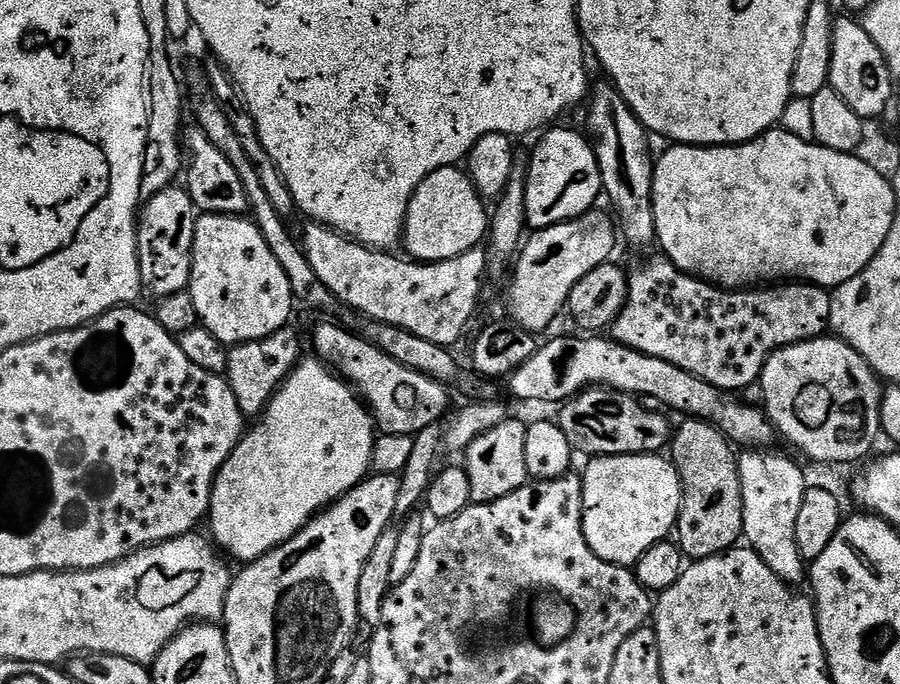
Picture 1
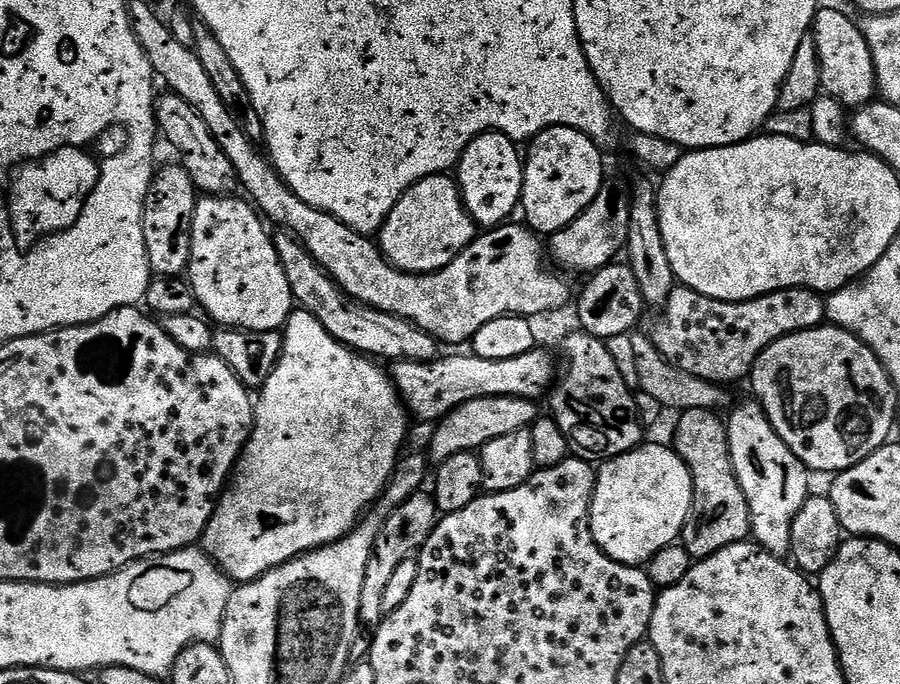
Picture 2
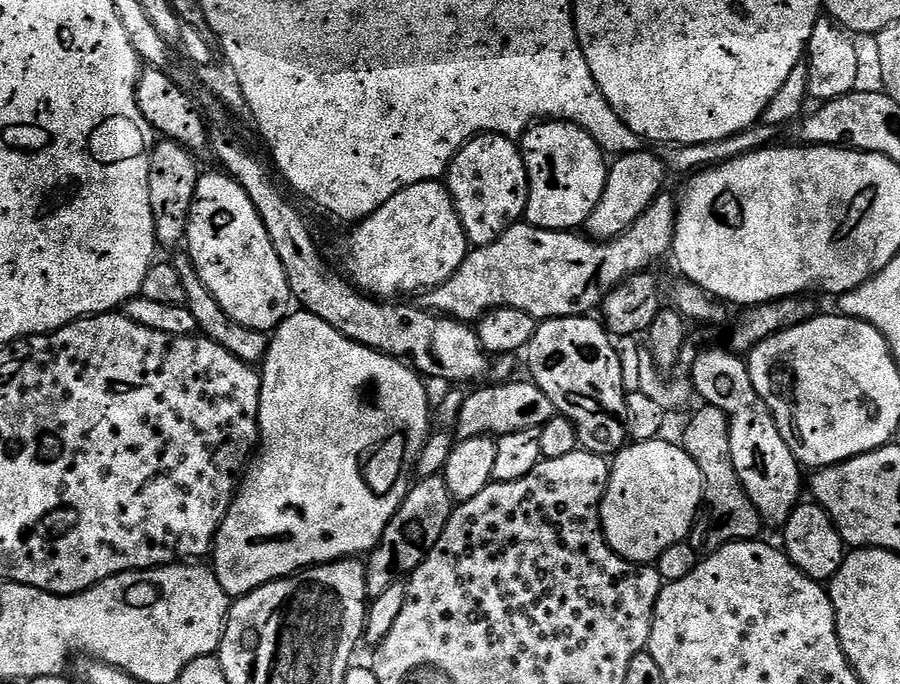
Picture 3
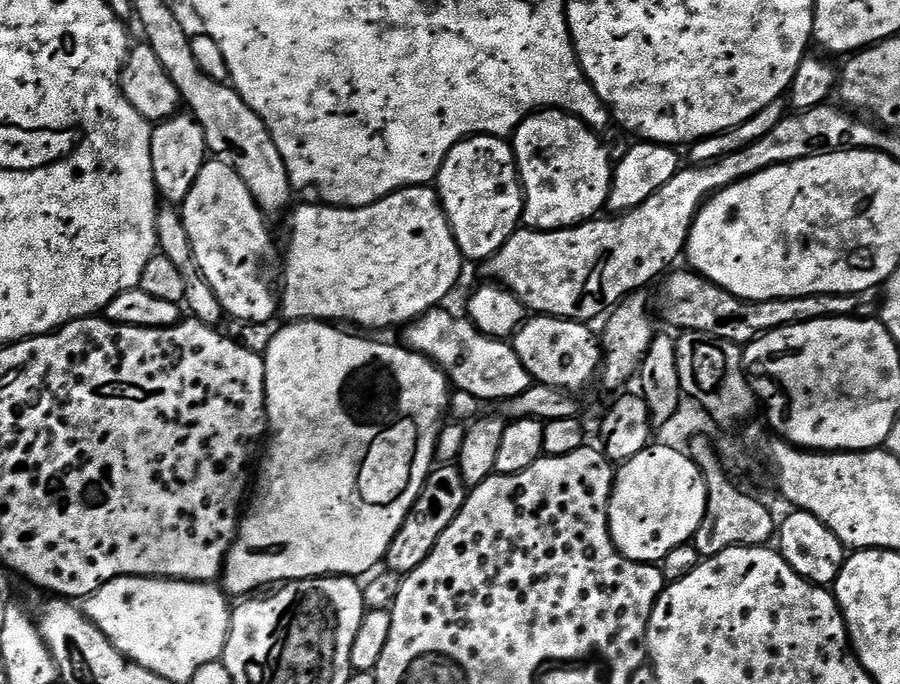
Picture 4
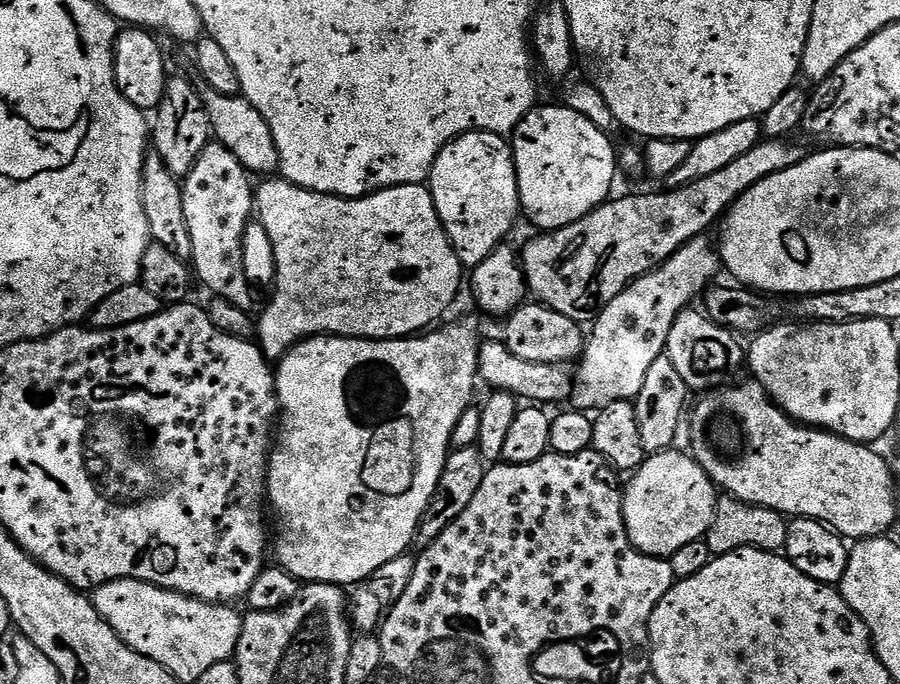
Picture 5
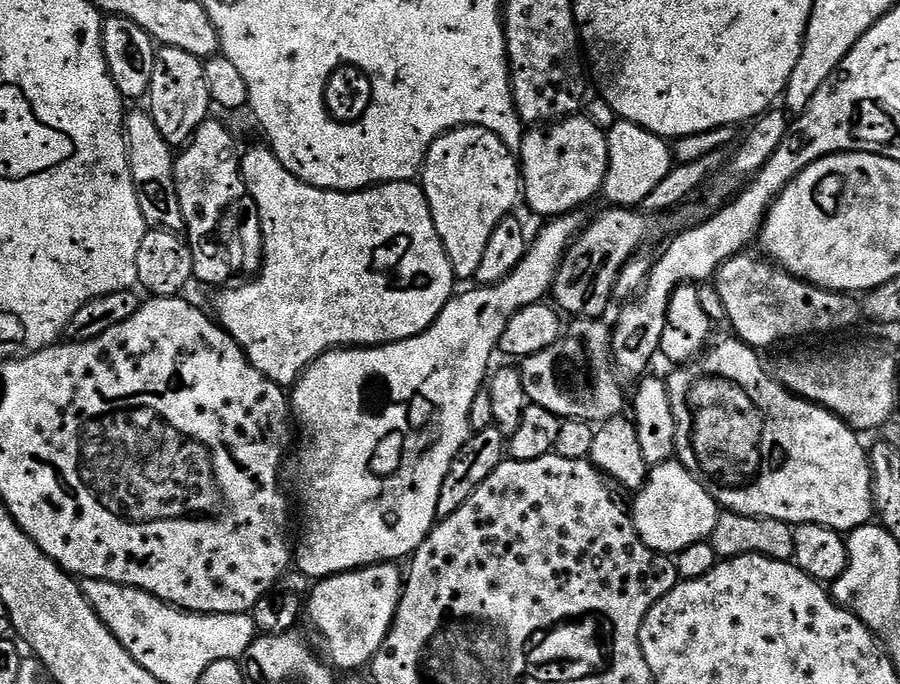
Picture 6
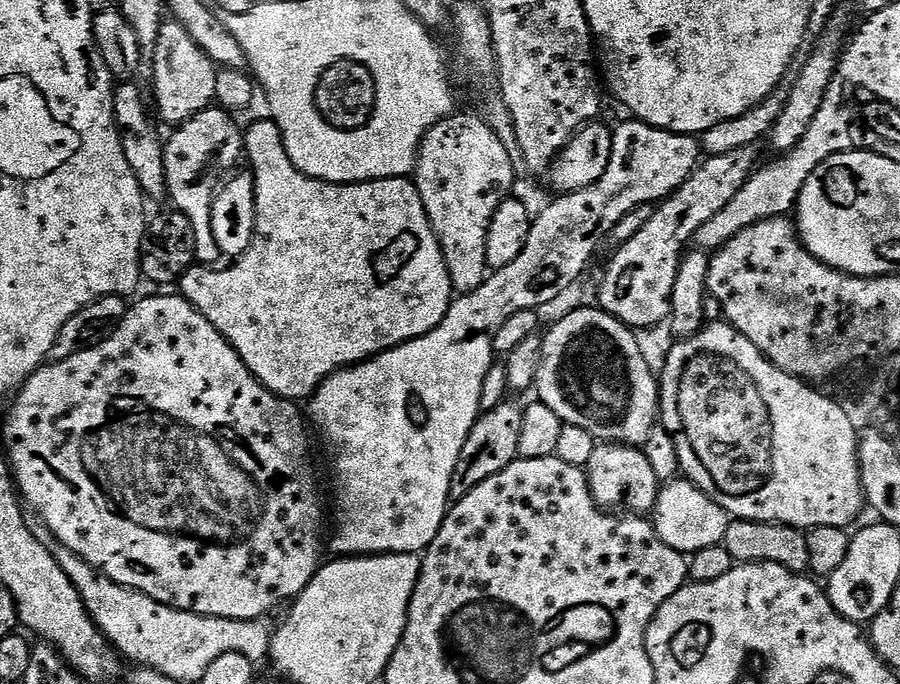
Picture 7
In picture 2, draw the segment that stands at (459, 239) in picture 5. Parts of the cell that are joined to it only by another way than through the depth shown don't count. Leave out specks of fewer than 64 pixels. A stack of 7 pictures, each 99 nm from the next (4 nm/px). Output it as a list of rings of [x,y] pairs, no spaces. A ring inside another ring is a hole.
[[[484,132],[475,136],[460,155],[460,163],[454,169],[454,179],[460,186],[464,208],[472,216],[472,223],[481,229],[499,228],[517,215],[524,194],[525,157],[518,149],[517,141],[501,132]]]

